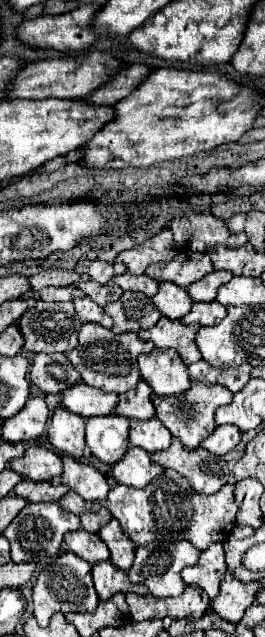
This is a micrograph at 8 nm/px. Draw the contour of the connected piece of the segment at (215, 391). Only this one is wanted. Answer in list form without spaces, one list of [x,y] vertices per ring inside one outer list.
[[[192,381],[190,389],[180,393],[180,397],[158,397],[152,395],[152,403],[156,409],[156,417],[164,423],[164,427],[172,433],[174,439],[178,439],[186,449],[196,449],[204,437],[216,429],[214,411],[220,405],[232,403],[232,391],[224,389],[222,385],[200,385],[198,381]]]

